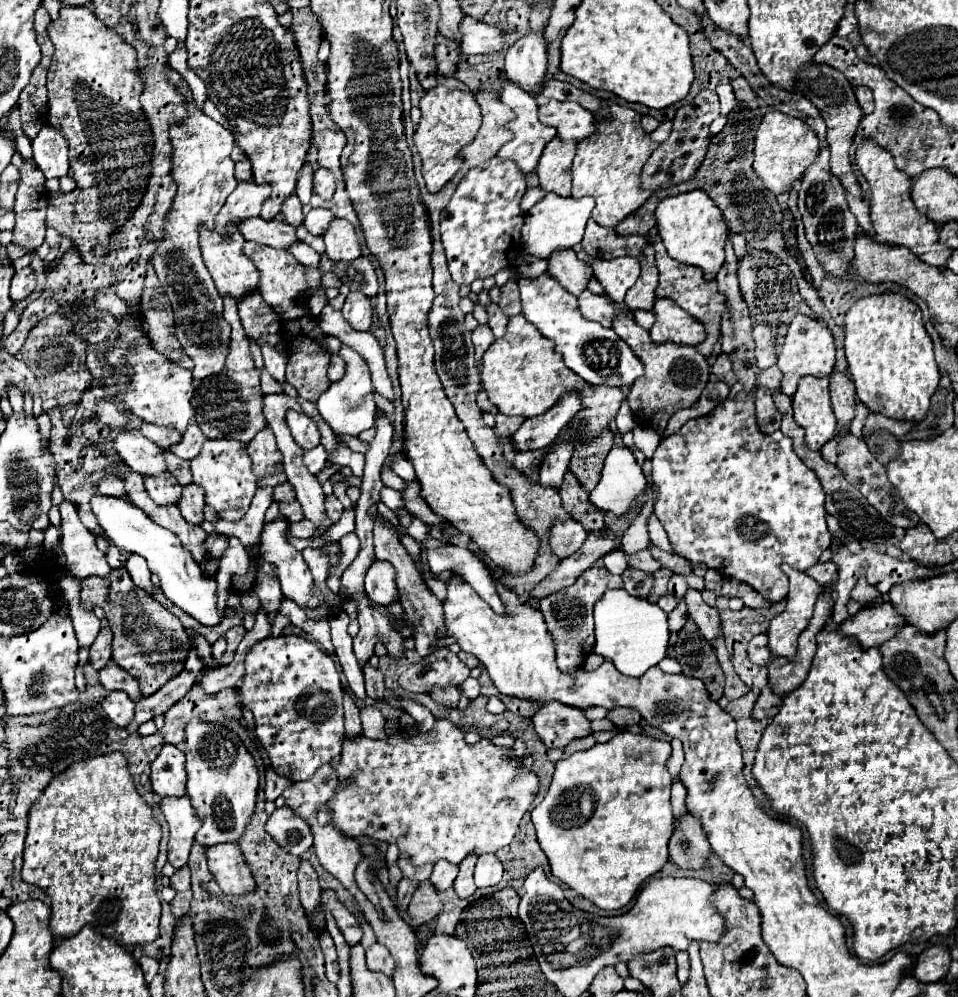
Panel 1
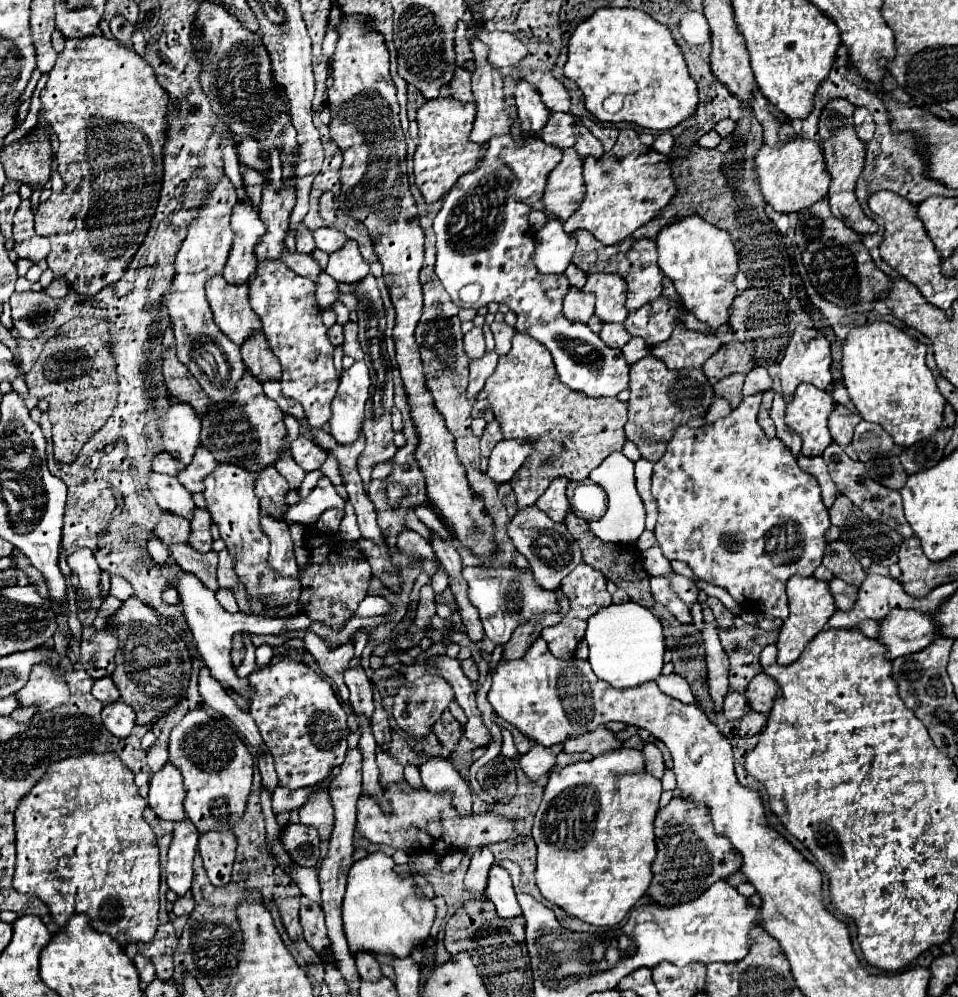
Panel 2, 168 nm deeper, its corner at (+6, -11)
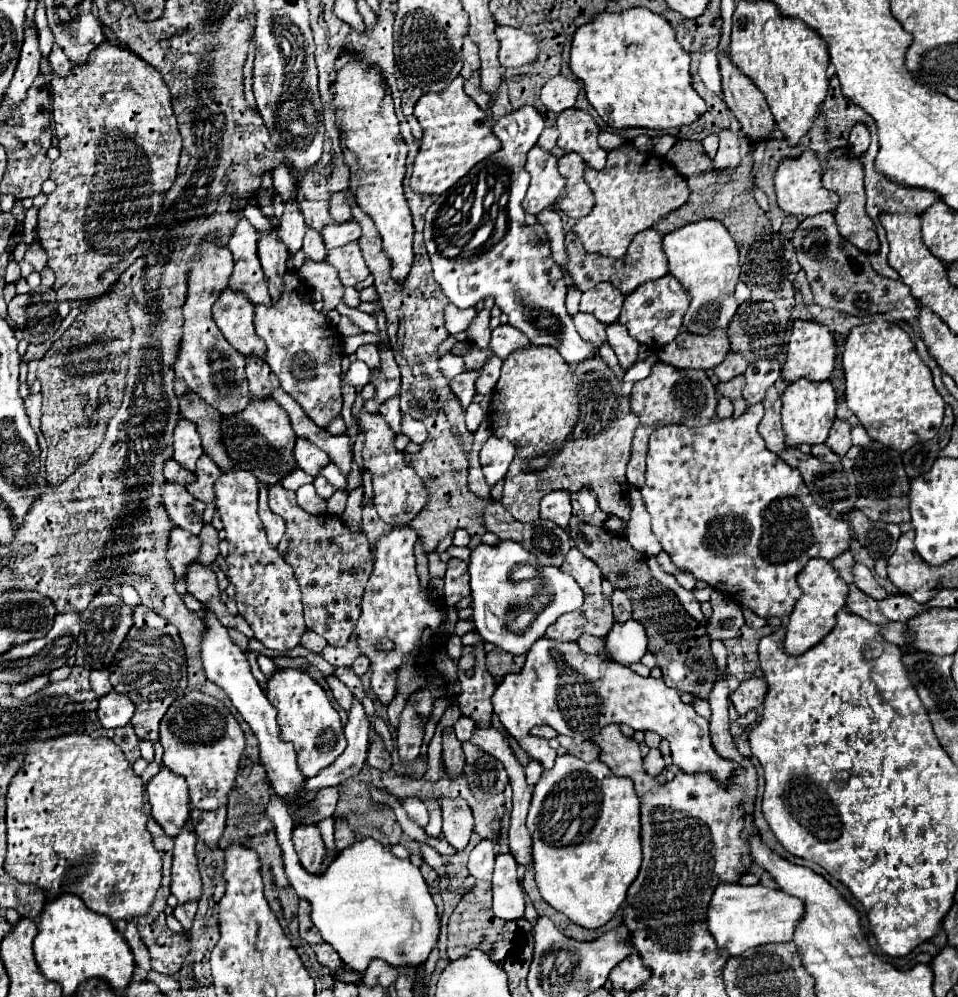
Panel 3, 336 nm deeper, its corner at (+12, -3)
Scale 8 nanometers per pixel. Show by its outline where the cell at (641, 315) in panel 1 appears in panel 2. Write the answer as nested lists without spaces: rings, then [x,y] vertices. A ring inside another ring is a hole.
[[[658,298],[634,312],[628,314],[624,328],[632,336],[642,336],[648,346],[660,344],[670,338],[672,328],[676,322],[684,322],[688,330],[698,330],[698,332],[712,332],[712,328],[706,328],[692,312],[680,314],[680,310],[672,304],[668,304],[664,298]]]

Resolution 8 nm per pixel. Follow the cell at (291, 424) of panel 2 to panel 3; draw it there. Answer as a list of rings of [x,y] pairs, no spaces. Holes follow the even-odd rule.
[[[294,470],[292,474],[288,474],[288,478],[282,480],[282,486],[286,486],[286,488],[292,490],[292,492],[296,492],[300,486],[304,486],[304,484],[312,484],[312,482],[314,482],[312,476],[308,476],[308,474],[302,472],[302,470]]]

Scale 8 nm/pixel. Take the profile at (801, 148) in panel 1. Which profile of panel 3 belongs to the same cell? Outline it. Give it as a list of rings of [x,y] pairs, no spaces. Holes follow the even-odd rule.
[[[806,150],[800,158],[784,158],[774,178],[778,206],[792,216],[816,216],[822,212],[834,212],[838,196],[822,186],[822,166],[812,150]]]

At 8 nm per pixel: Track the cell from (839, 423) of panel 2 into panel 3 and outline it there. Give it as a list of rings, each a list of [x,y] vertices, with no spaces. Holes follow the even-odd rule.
[[[834,420],[834,426],[830,430],[830,436],[826,440],[826,446],[832,448],[832,452],[836,452],[840,458],[846,456],[846,452],[850,450],[852,442],[850,442],[850,426],[844,420]]]

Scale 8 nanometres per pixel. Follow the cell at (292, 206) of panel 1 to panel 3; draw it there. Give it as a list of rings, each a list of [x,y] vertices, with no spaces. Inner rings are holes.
[[[308,228],[306,230],[306,236],[304,236],[304,254],[306,258],[314,260],[314,262],[326,262],[324,256],[328,256],[328,250],[324,248],[324,240],[322,240],[322,234],[316,232],[314,228]]]

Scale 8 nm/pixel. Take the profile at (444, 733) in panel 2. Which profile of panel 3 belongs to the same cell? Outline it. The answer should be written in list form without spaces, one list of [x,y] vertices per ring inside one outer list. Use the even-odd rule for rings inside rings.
[[[452,728],[444,730],[442,734],[442,766],[446,768],[450,778],[458,778],[464,774],[466,758],[462,752],[462,742],[456,738]]]

